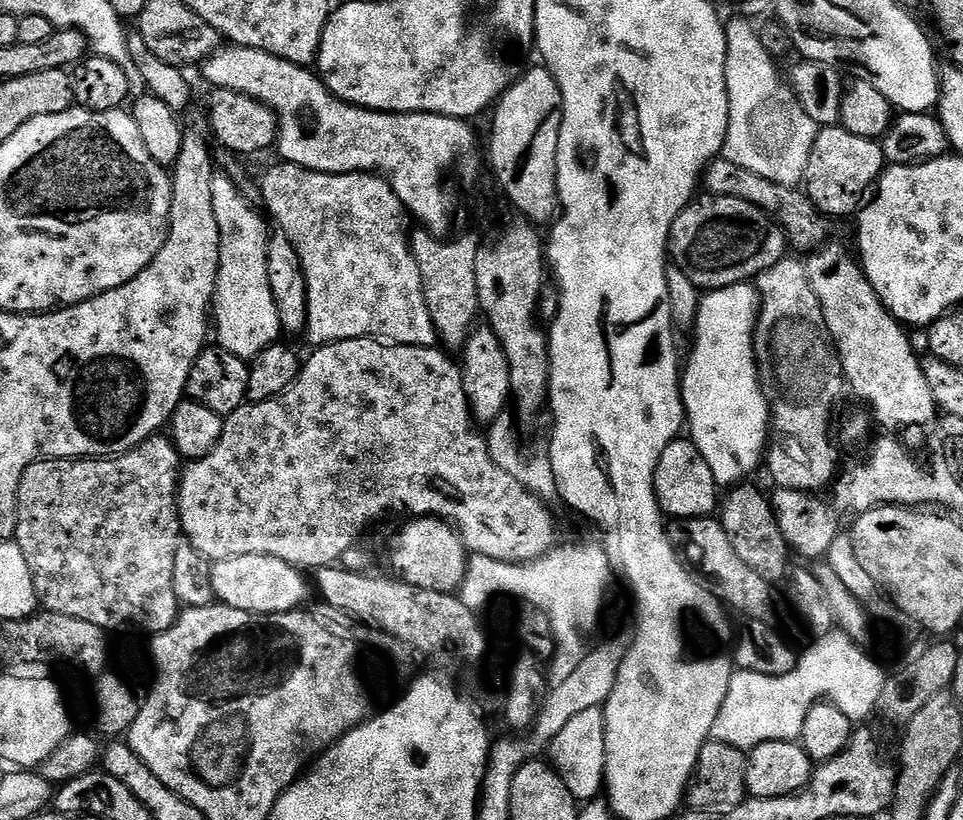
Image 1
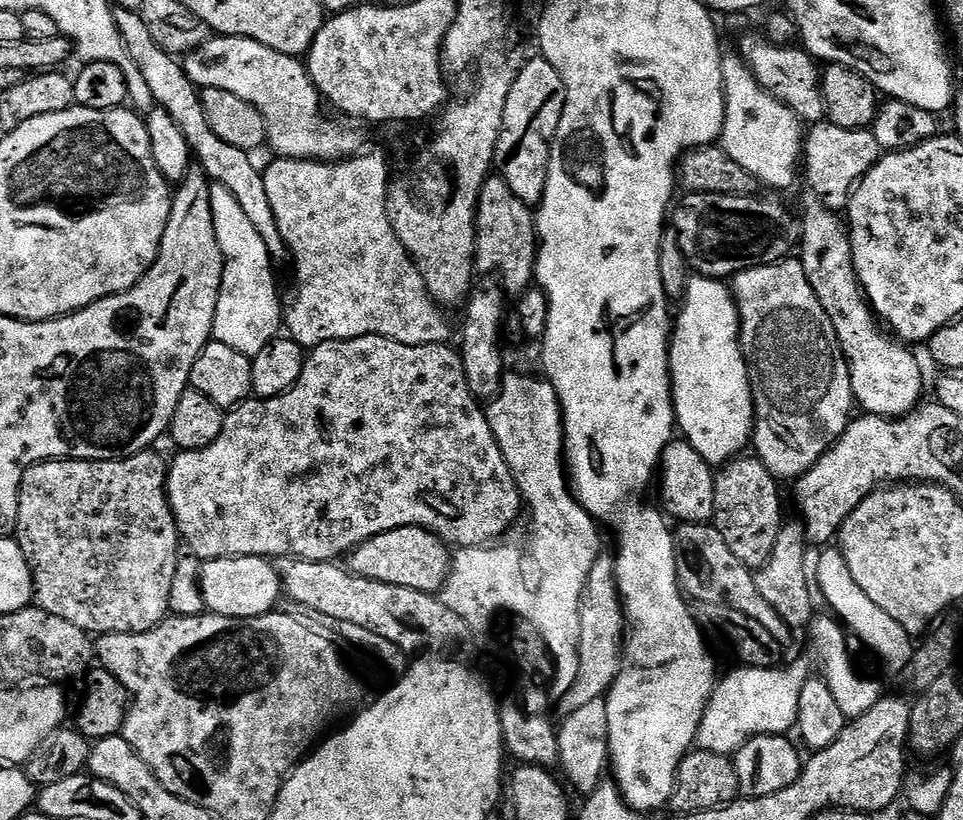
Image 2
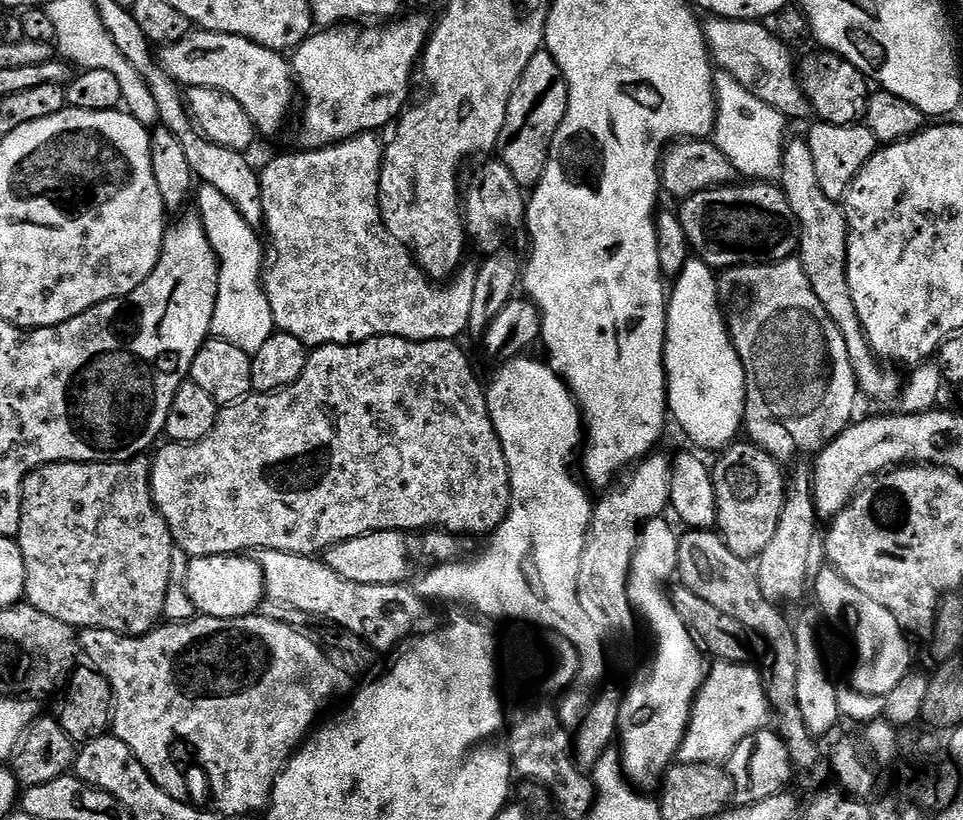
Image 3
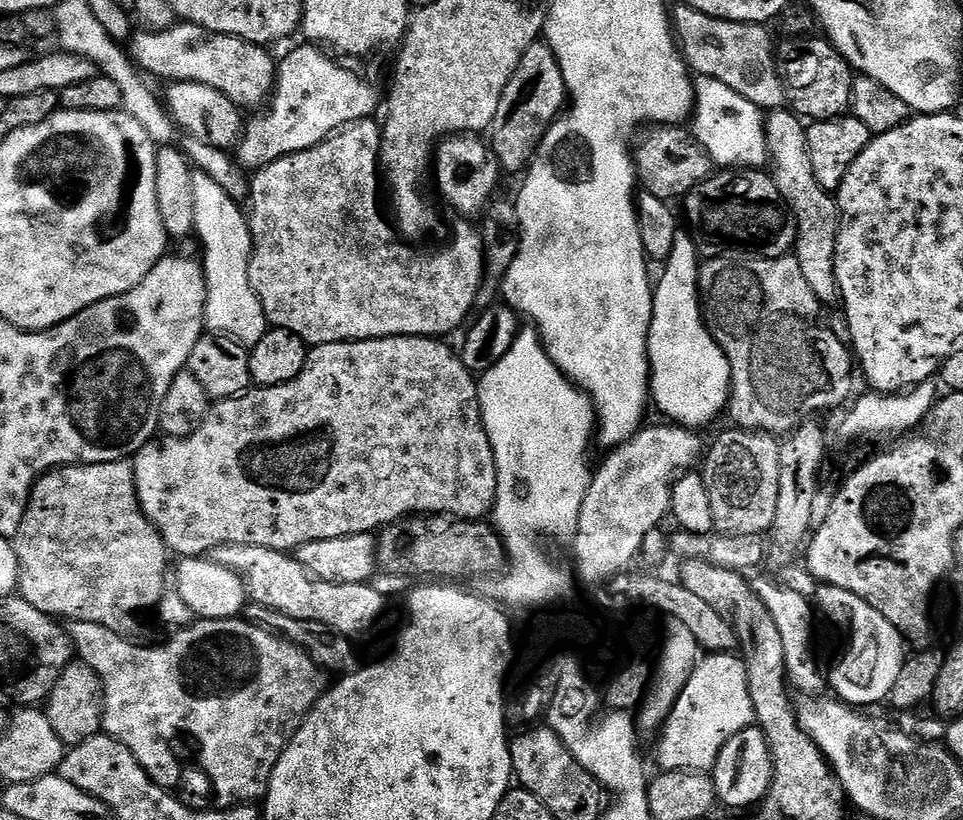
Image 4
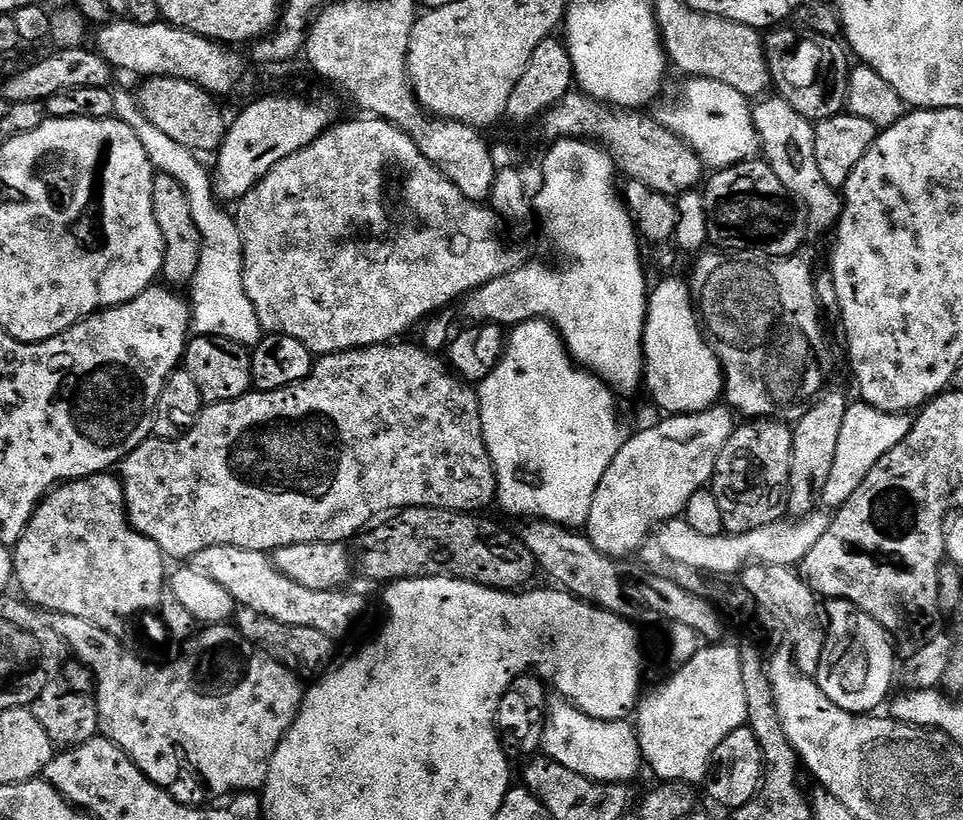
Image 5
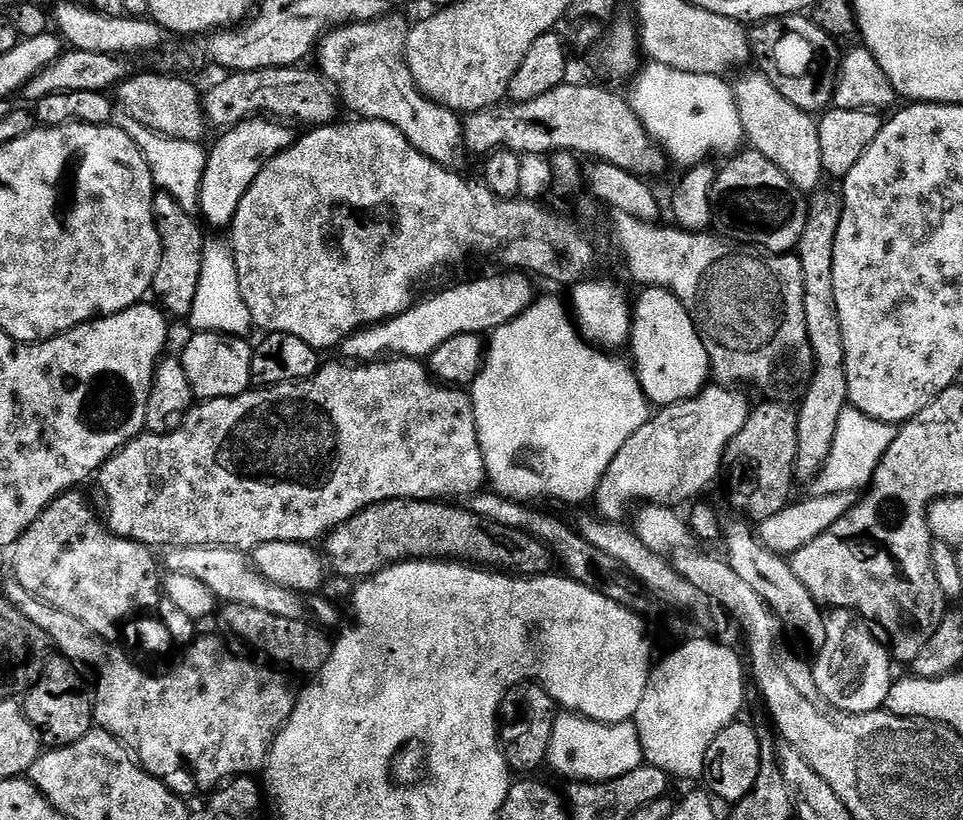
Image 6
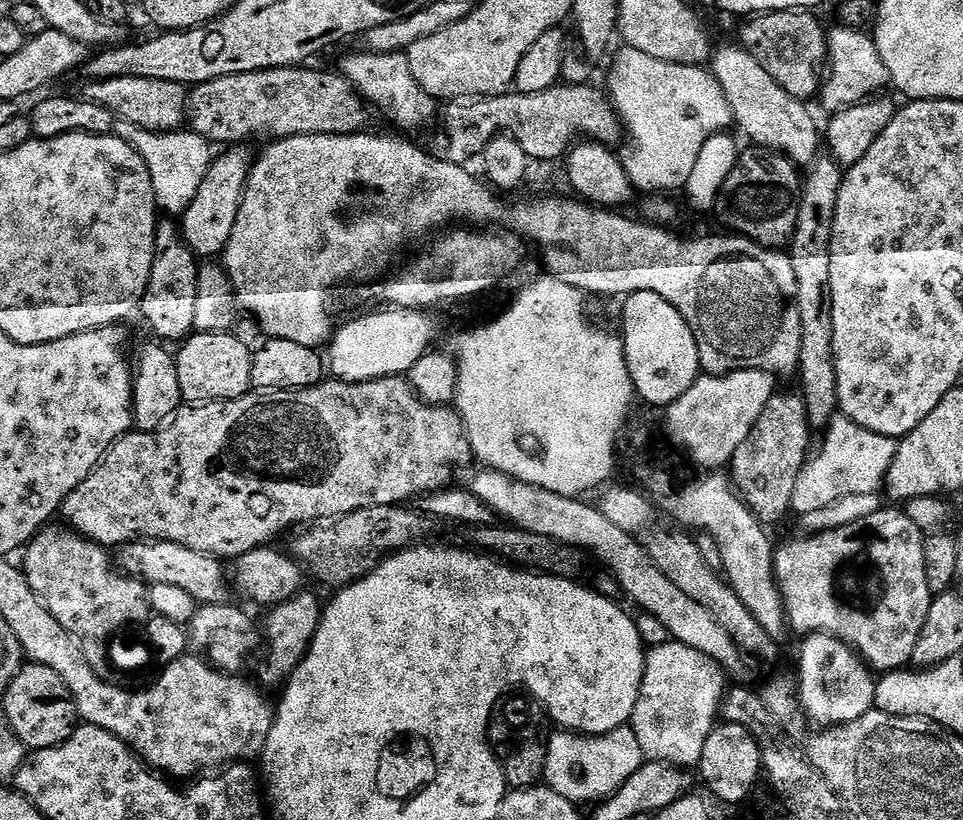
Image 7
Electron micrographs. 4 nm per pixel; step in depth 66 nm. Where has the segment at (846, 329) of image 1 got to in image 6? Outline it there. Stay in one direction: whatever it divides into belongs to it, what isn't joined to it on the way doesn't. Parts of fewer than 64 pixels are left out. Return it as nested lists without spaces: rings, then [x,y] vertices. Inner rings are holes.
[[[759,70],[751,71],[745,71],[743,73],[745,76],[734,84],[738,118],[742,118],[745,141],[750,145],[751,151],[770,158],[770,162],[774,162],[774,166],[778,166],[778,170],[782,170],[782,174],[786,174],[786,178],[790,178],[790,182],[802,194],[815,193],[821,187],[819,184],[826,180],[826,173],[822,166],[822,150],[818,143],[817,121],[809,113],[798,110],[794,102],[782,98],[782,94],[774,90],[774,82],[770,82],[770,78],[766,78]]]

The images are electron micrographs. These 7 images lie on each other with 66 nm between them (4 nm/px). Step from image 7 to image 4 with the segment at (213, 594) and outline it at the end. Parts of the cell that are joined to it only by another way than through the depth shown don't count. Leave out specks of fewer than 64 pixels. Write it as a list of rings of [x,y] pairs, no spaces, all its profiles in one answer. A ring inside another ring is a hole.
[[[223,544],[212,549],[210,558],[218,566],[224,566],[244,579],[251,603],[278,610],[302,622],[318,622],[330,631],[349,638],[357,638],[370,631],[384,612],[384,596],[378,589],[372,588],[371,583],[338,584],[320,580],[310,575],[296,561],[295,555],[286,552],[270,550],[266,546]]]

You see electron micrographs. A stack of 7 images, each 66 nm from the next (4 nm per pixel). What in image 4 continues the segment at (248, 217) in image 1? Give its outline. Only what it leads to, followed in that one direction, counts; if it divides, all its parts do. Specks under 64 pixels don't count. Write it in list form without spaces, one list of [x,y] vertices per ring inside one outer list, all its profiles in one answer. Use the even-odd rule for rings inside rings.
[[[193,171],[195,239],[204,243],[204,277],[206,278],[206,306],[204,327],[213,336],[237,340],[251,350],[270,331],[262,302],[250,286],[250,258],[252,235],[245,209],[214,182],[205,172]]]

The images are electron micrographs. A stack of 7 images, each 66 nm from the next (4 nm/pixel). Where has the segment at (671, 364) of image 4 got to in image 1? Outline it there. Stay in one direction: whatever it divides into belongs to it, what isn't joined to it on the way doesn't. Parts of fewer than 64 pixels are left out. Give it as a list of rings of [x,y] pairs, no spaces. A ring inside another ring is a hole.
[[[751,283],[731,284],[701,295],[698,318],[694,329],[696,341],[692,353],[682,368],[680,393],[684,395],[684,415],[690,439],[706,458],[710,474],[719,477],[724,467],[724,476],[729,485],[735,486],[748,476],[756,467],[761,467],[770,443],[770,405],[760,383],[760,369],[756,366],[756,351],[752,348],[756,317],[760,314],[760,293]]]

